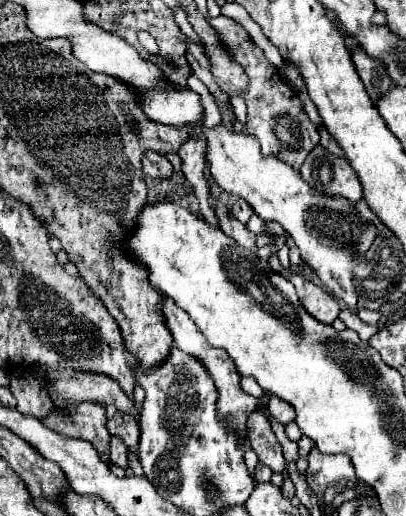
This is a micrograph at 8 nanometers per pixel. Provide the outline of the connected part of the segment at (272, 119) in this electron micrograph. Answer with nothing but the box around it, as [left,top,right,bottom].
[211,16,319,168]

